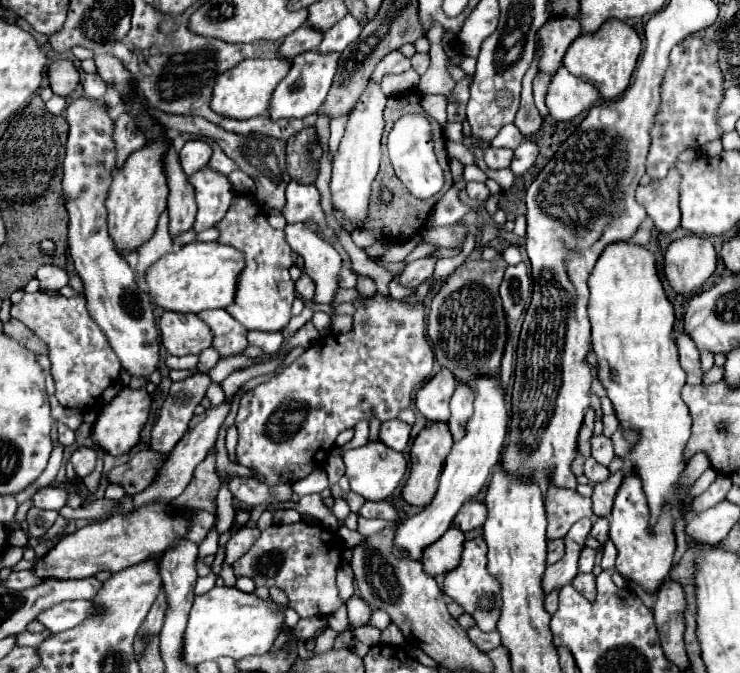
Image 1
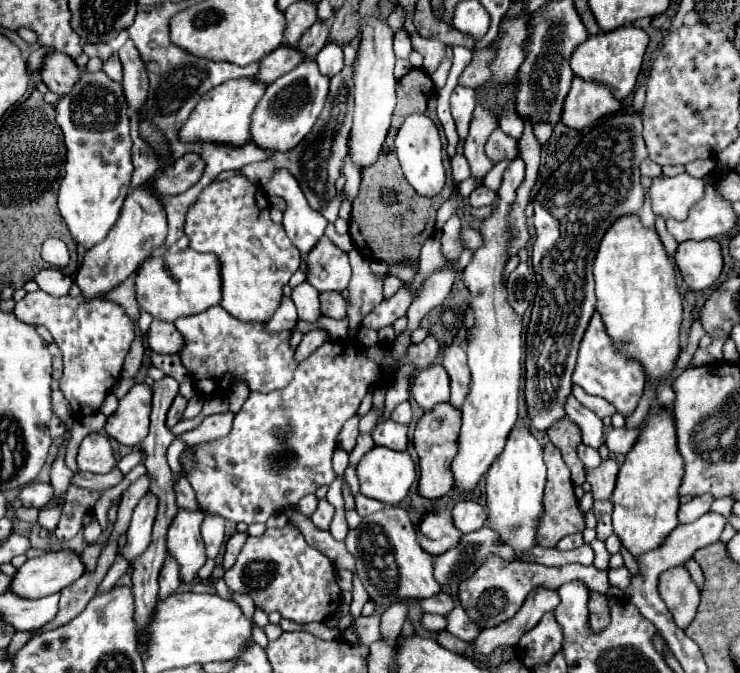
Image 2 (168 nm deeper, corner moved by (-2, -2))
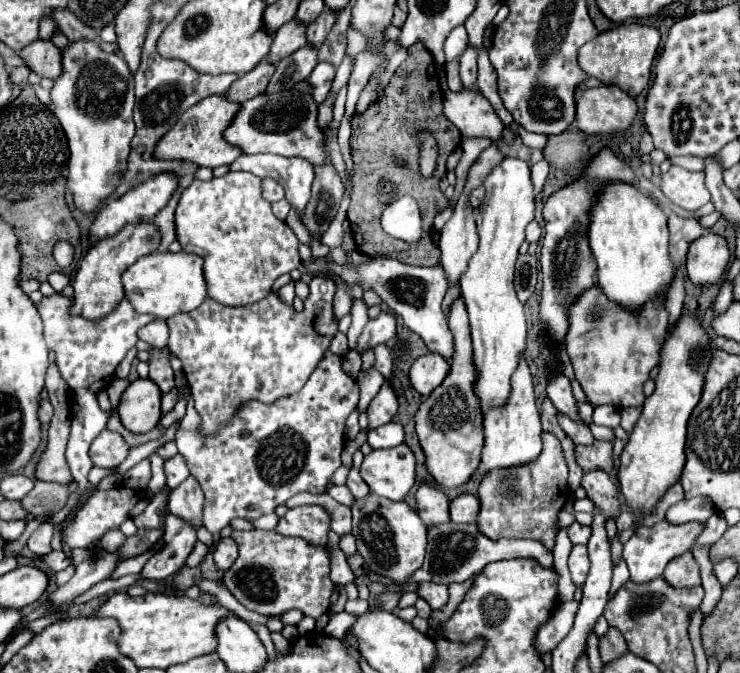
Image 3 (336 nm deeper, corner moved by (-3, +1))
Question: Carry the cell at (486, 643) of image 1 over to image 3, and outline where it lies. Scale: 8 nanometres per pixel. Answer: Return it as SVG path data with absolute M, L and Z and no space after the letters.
M421 583L419 595L431 605L431 609L441 609L449 601L449 593L445 585L435 585L435 583Z

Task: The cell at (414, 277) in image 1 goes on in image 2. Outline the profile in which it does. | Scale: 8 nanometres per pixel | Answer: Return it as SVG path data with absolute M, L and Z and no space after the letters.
M400 288L390 300L382 302L380 306L376 306L366 318L364 318L364 326L372 328L372 330L380 330L384 326L392 326L398 318L406 316L408 306L412 304L412 296L408 288Z

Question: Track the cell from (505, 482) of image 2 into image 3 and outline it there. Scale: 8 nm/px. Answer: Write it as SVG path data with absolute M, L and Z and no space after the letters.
M521 359L515 375L511 377L511 397L505 407L493 409L485 417L485 447L481 455L481 463L485 471L493 469L513 469L531 463L533 459L539 457L539 451L543 449L541 443L541 421L539 421L539 409L535 405L535 395L533 395L533 383L531 383L531 373Z

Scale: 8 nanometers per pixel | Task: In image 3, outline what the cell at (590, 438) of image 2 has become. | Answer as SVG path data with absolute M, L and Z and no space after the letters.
M559 373L555 379L547 381L547 395L559 413L567 413L567 417L571 417L573 421L583 423L583 419L579 417L577 401L575 401L573 391L571 391L571 383L565 375Z

